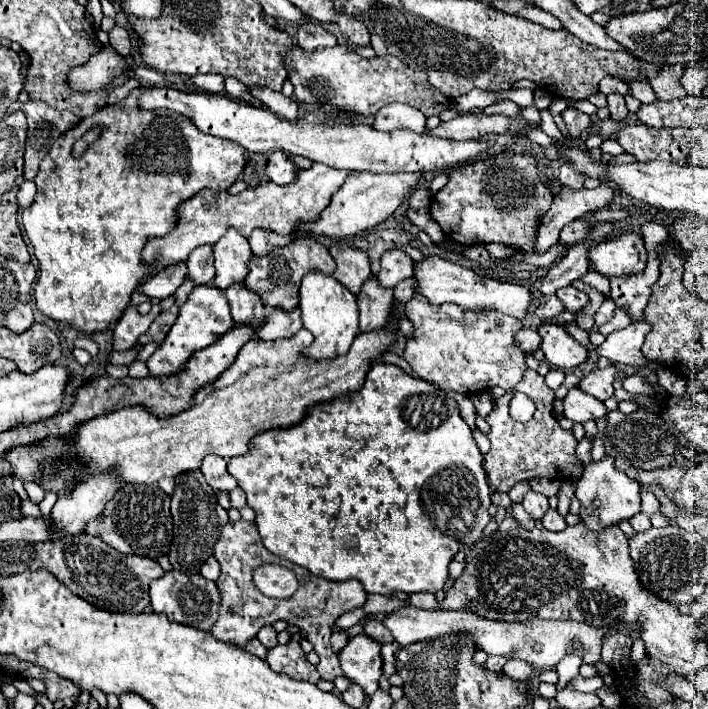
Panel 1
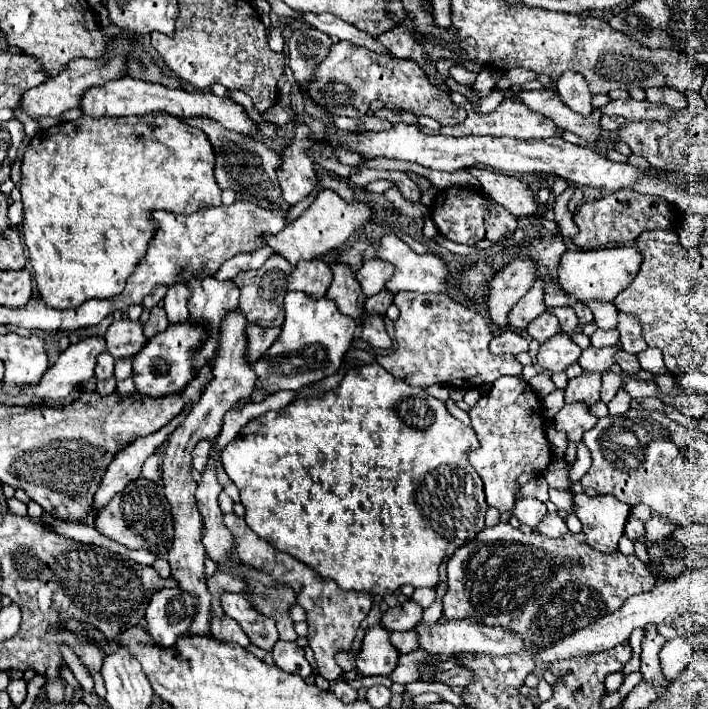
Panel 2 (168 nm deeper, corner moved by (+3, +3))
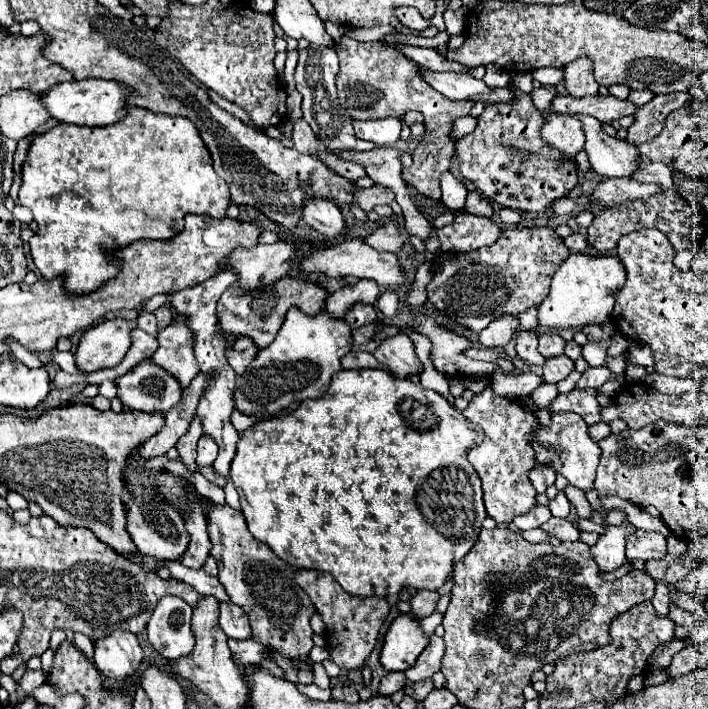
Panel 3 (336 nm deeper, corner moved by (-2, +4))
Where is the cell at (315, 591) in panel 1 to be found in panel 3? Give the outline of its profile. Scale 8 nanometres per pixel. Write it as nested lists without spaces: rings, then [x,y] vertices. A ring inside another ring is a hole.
[[[296,570],[294,574],[296,584],[308,592],[312,604],[316,606],[318,614],[322,616],[322,622],[326,626],[324,638],[326,638],[326,650],[330,652],[330,660],[338,664],[342,670],[352,670],[352,668],[362,668],[366,656],[372,652],[376,644],[376,636],[380,632],[380,626],[384,624],[384,618],[390,612],[390,606],[384,598],[374,596],[374,598],[356,598],[346,594],[340,584],[336,584],[334,576],[328,572],[318,572],[318,570]]]

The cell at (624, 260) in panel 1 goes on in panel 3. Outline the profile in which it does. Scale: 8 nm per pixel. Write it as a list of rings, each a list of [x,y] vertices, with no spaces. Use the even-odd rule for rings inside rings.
[[[570,254],[552,278],[552,288],[546,300],[538,306],[540,326],[548,330],[576,328],[584,324],[602,324],[610,320],[616,304],[614,296],[624,284],[624,264],[618,256],[586,256]]]

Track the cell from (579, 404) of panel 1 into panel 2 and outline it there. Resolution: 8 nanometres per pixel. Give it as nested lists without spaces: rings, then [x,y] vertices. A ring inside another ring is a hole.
[[[565,405],[553,419],[553,425],[557,431],[565,431],[567,441],[581,443],[581,437],[585,431],[595,425],[595,417],[589,413],[587,405]]]

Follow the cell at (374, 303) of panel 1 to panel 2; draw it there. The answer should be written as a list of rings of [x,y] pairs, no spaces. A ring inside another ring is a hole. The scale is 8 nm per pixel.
[[[373,315],[373,317],[363,317],[363,327],[361,327],[361,339],[367,341],[369,345],[377,349],[391,349],[393,341],[385,333],[383,325],[383,315]]]

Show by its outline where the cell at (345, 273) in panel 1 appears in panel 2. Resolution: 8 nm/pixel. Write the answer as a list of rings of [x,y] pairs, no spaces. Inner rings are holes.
[[[341,263],[333,265],[333,283],[327,289],[327,299],[335,301],[337,309],[351,319],[359,319],[365,313],[363,291],[359,289],[359,283],[349,267]]]

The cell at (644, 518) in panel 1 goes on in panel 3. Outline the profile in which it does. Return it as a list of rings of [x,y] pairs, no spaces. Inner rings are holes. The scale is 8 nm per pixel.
[[[636,530],[628,536],[626,556],[630,560],[656,560],[662,558],[666,552],[666,538],[658,532]]]

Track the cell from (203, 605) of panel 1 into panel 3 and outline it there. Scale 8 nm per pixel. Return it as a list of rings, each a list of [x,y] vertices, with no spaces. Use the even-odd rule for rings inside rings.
[[[164,596],[148,622],[150,644],[168,660],[178,660],[194,648],[190,630],[192,606],[176,596]]]

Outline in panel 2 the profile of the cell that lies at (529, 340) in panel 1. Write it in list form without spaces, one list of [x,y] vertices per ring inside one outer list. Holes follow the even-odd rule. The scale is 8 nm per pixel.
[[[503,331],[497,337],[493,337],[491,343],[489,343],[489,351],[493,355],[503,355],[503,353],[519,355],[519,353],[523,353],[527,349],[529,349],[527,341],[519,333],[515,333],[515,331]]]

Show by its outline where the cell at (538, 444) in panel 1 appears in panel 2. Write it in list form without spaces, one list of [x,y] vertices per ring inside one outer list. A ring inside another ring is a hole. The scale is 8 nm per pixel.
[[[501,377],[493,387],[469,409],[471,427],[481,443],[479,449],[469,453],[469,463],[479,473],[485,485],[485,499],[489,507],[511,511],[521,491],[519,475],[545,469],[551,463],[551,447],[543,431],[541,401],[521,377]]]

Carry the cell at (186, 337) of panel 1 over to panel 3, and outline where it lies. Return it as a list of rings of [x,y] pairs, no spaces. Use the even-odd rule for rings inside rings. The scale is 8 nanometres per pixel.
[[[144,360],[116,380],[118,398],[130,410],[144,412],[168,412],[182,398],[178,380],[164,368]]]

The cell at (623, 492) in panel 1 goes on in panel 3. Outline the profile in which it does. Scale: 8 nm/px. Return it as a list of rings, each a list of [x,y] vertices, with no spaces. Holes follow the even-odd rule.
[[[624,522],[620,526],[608,524],[604,534],[600,534],[598,542],[590,548],[590,552],[602,572],[612,572],[626,562],[624,544],[626,544],[626,536],[630,532],[634,532],[634,526],[628,522]]]

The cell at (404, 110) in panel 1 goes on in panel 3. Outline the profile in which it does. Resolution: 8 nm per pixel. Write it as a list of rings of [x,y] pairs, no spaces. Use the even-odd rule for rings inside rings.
[[[384,118],[384,120],[354,122],[354,132],[358,138],[370,140],[376,146],[392,146],[400,138],[400,120]]]

